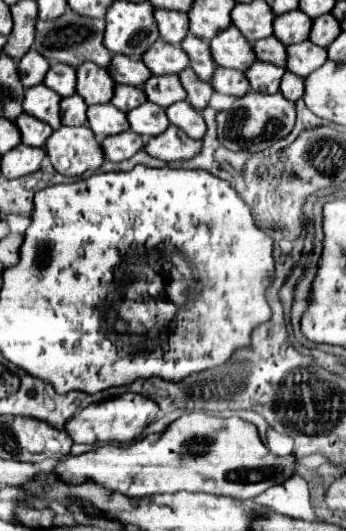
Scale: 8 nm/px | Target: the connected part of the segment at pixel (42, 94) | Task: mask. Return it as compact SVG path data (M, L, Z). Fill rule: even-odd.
M36 85L32 89L26 89L22 107L24 113L48 123L52 129L60 129L60 95L50 91L44 85Z

